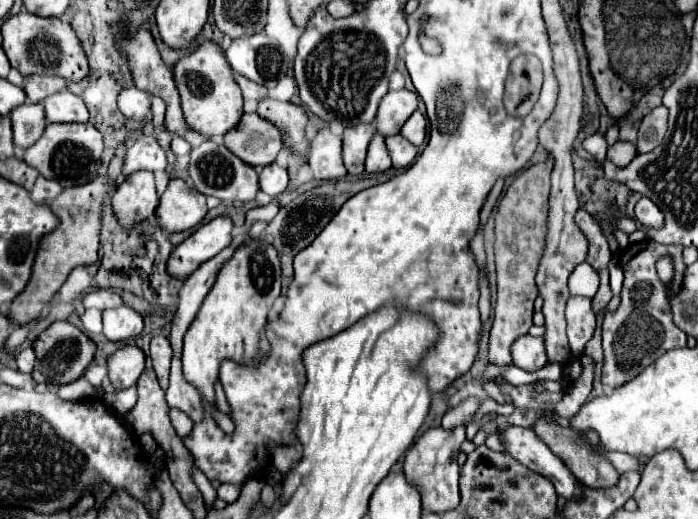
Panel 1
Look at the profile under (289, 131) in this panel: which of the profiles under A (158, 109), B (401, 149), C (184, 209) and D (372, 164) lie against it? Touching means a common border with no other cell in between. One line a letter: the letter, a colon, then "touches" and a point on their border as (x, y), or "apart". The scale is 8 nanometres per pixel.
A: apart
B: apart
C: apart
D: apart

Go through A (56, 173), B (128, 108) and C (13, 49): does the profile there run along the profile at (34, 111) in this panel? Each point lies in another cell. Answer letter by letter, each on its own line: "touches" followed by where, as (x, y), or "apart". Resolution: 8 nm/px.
A: touches (37, 140)
B: apart
C: apart

